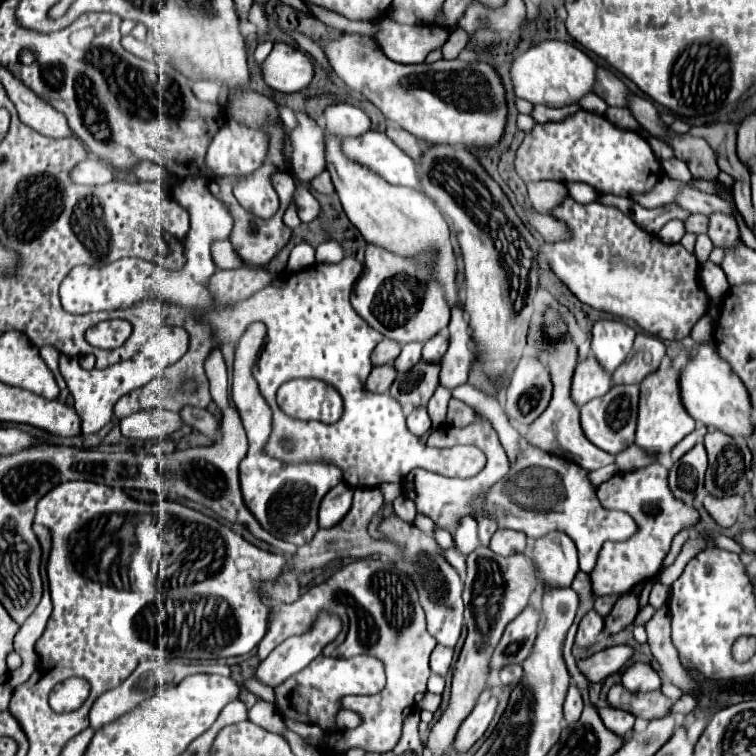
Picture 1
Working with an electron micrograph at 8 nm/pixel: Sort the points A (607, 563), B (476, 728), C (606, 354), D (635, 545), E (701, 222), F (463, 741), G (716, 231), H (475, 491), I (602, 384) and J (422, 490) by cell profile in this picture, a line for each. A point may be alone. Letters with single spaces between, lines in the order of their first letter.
A D
B F
C
E
G
H J
I

